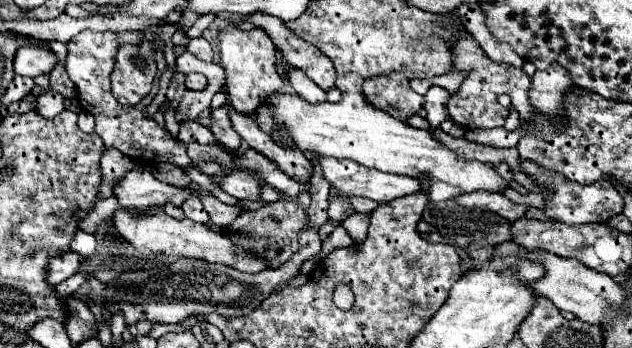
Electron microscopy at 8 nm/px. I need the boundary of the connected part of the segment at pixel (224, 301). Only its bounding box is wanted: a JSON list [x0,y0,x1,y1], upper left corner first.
[89,165,329,325]

